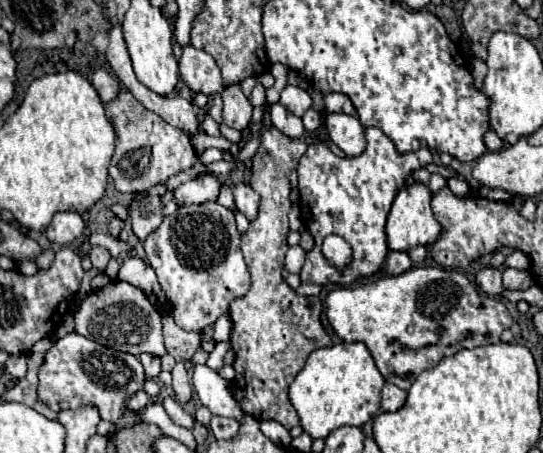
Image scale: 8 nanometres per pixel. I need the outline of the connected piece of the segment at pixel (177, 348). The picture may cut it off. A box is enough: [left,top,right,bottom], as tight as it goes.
[162,314,202,362]

